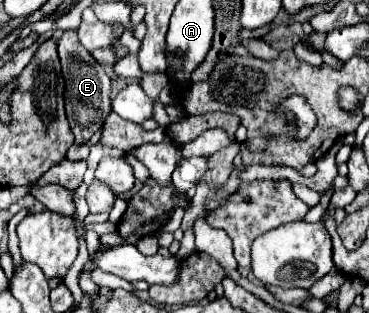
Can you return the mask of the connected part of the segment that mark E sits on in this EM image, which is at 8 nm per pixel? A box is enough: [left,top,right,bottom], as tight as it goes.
[58,29,112,145]

